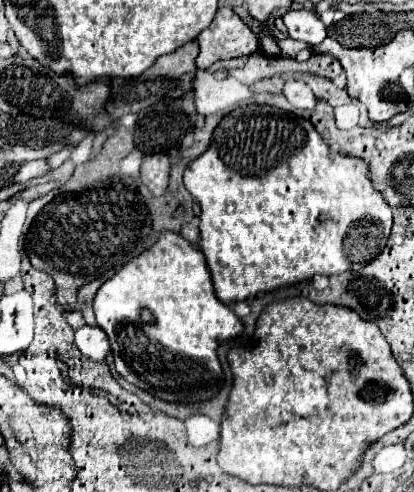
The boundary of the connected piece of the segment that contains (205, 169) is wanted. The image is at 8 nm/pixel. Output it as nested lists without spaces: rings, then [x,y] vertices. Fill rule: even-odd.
[[[247,104],[239,106],[237,110],[229,112],[213,130],[213,140],[209,148],[189,162],[189,168],[183,174],[183,184],[189,190],[189,194],[199,202],[201,214],[199,214],[199,248],[203,250],[213,284],[217,290],[217,298],[225,304],[233,304],[237,300],[245,300],[249,296],[255,296],[257,292],[271,292],[279,286],[297,284],[303,280],[313,278],[315,274],[343,274],[347,270],[361,270],[365,264],[369,264],[371,258],[377,258],[377,254],[385,248],[389,232],[391,232],[391,206],[385,202],[385,198],[373,188],[369,176],[367,176],[367,164],[361,158],[355,156],[341,156],[331,154],[329,146],[323,142],[315,126],[301,116],[295,116],[291,112],[285,112],[281,108],[269,106],[269,104]]]

